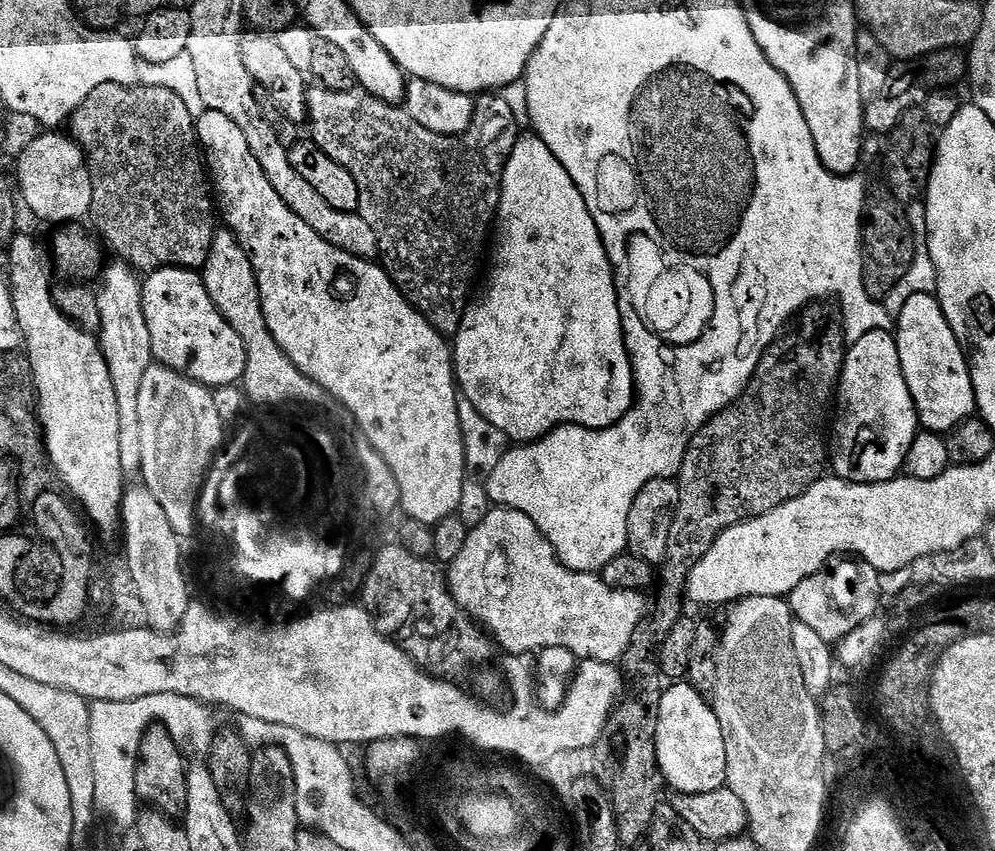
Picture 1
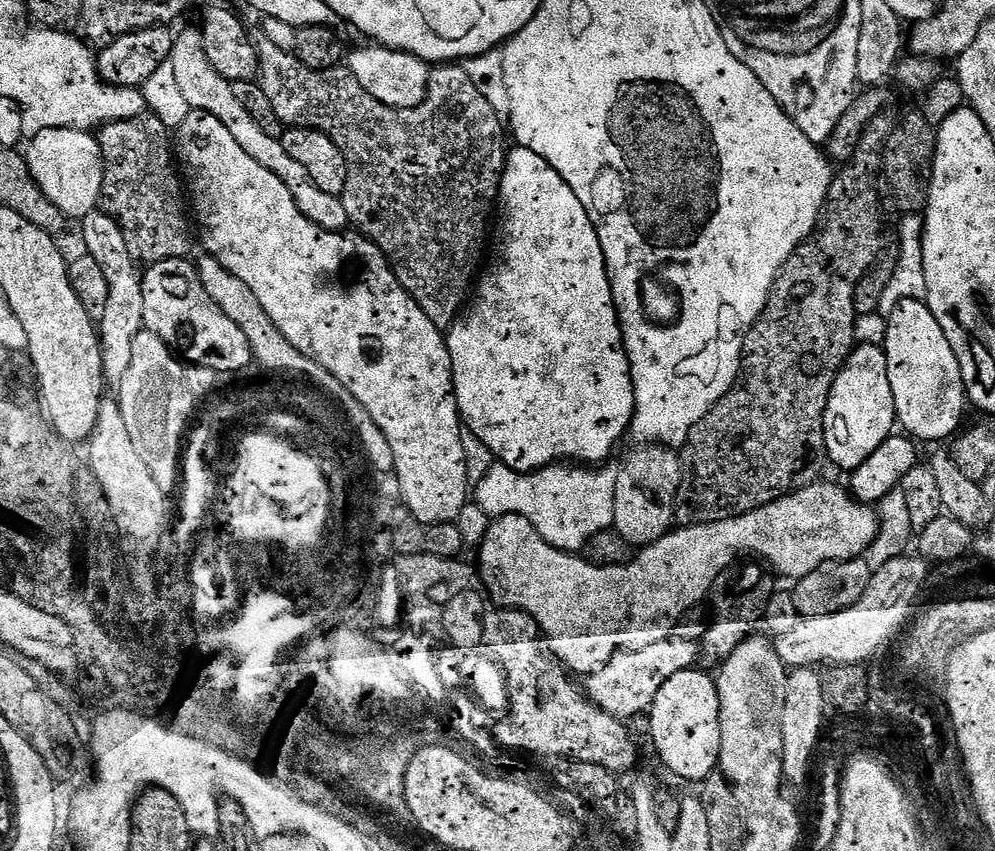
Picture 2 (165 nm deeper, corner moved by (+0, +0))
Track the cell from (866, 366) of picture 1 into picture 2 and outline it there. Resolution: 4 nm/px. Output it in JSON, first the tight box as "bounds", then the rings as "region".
{"bounds":[831,342,897,462],"region":[[[864,342],[852,351],[852,357],[832,387],[831,403],[834,416],[836,412],[840,419],[836,424],[840,444],[845,454],[855,462],[863,462],[873,456],[897,431],[896,398],[888,373],[888,355],[879,343]]]}

